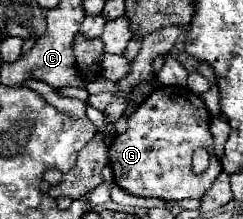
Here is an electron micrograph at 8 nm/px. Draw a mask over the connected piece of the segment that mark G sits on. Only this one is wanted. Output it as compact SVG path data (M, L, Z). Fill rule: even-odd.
M156 87L130 115L128 131L110 145L110 167L116 185L140 197L162 197L166 201L200 199L222 171L218 157L212 153L208 127L210 113L196 93L188 87ZM198 147L210 153L210 165L200 175L192 171L192 153Z

